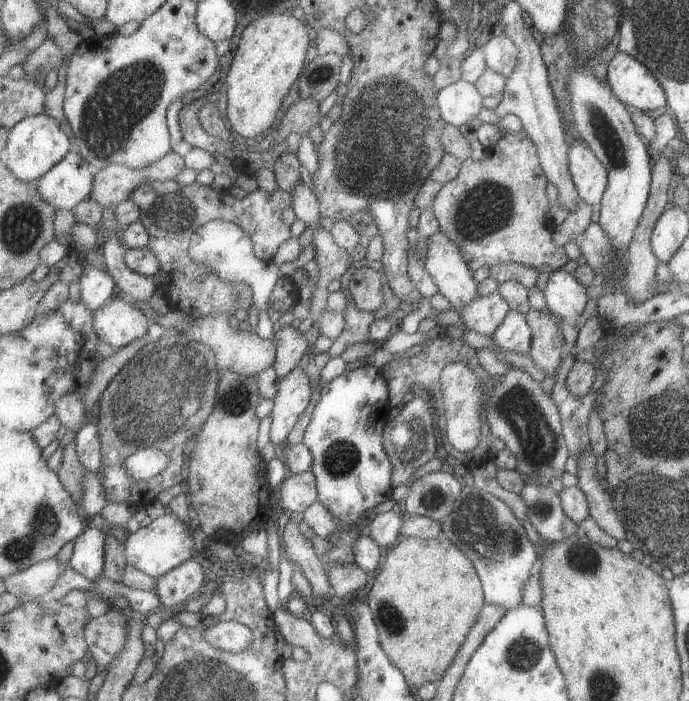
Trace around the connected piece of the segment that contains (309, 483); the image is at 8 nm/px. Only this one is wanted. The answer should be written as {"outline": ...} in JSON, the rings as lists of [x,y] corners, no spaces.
{"outline":[[[313,471],[293,474],[284,480],[281,488],[281,504],[285,510],[306,512],[312,504],[320,502],[317,475]]]}

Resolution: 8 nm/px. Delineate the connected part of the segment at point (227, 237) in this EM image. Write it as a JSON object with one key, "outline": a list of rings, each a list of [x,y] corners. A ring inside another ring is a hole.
{"outline":[[[214,220],[207,226],[200,228],[194,236],[191,254],[198,263],[212,268],[223,280],[238,284],[247,284],[254,290],[254,305],[259,314],[259,325],[256,333],[266,340],[277,339],[276,324],[268,312],[273,291],[282,278],[281,266],[261,260],[255,252],[255,243],[252,236],[241,225],[229,221]]]}

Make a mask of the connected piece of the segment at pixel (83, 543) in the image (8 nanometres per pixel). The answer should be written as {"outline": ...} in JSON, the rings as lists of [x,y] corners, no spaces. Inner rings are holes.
{"outline":[[[88,529],[75,543],[71,566],[86,579],[96,581],[106,571],[107,551],[107,536],[102,529]]]}

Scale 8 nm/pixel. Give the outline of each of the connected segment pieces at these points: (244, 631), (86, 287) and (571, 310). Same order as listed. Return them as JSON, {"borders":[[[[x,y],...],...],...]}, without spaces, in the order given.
{"borders":[[[[223,621],[207,631],[207,640],[223,650],[242,653],[254,643],[255,635],[240,622]]],[[[88,264],[81,279],[83,302],[96,313],[120,294],[115,277],[108,268],[101,270]]],[[[559,269],[550,274],[543,292],[549,312],[564,321],[582,315],[589,300],[586,290],[572,273]]]]}

